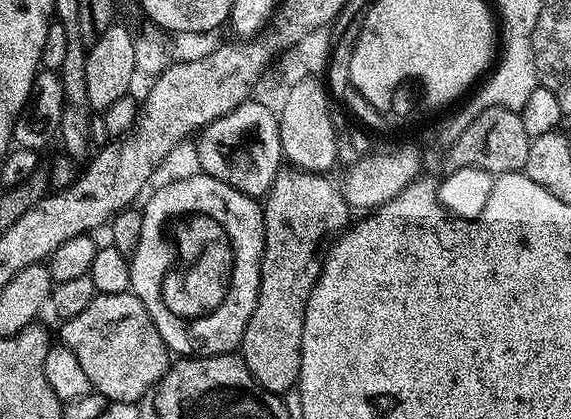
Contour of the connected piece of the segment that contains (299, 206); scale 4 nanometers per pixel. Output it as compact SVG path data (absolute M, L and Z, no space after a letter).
M283 166L278 169L270 191L266 193L264 203L261 205L264 218L262 273L256 306L244 330L240 355L258 385L269 392L284 394L297 385L304 334L304 314L308 306L308 298L316 286L318 275L322 272L322 262L326 259L331 244L351 223L352 209L342 197L339 185L333 184L330 178L329 175L321 172L303 172L301 168Z

